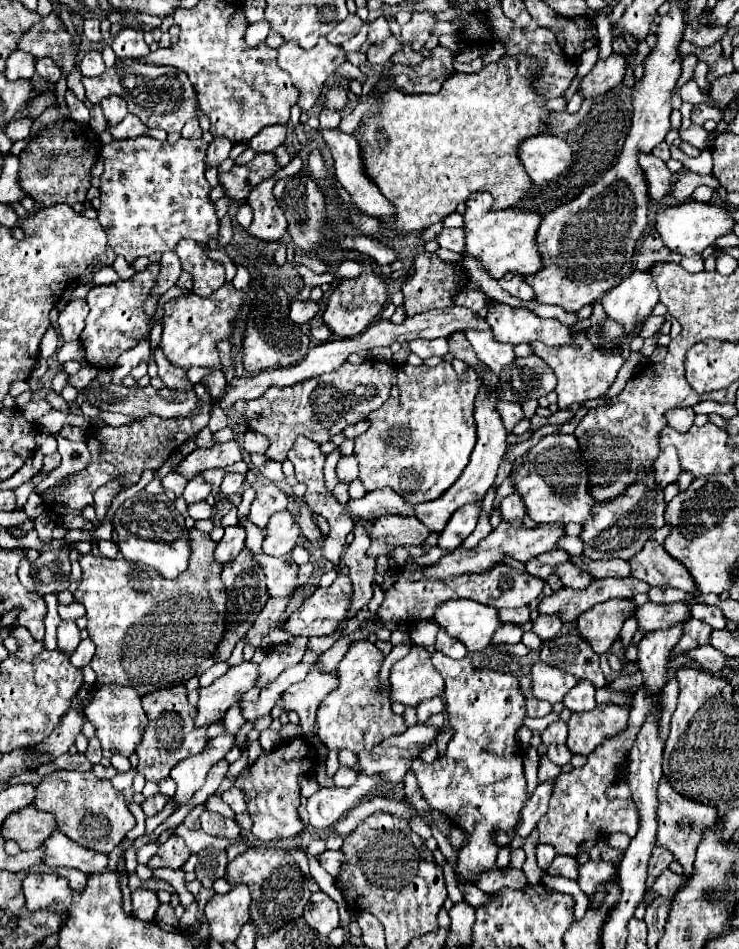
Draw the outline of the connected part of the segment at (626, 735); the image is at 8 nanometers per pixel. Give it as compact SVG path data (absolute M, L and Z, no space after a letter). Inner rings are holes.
M640 685L632 709L630 709L630 719L628 727L614 735L610 741L604 741L590 753L588 763L582 769L574 769L572 773L560 773L554 793L550 797L550 807L548 813L538 821L538 833L540 833L540 843L550 843L556 853L564 855L576 855L578 847L586 839L606 839L610 833L622 831L634 837L638 832L639 815L632 799L610 799L606 795L608 787L616 785L622 779L622 765L626 761L626 755L630 753L630 747L634 745L634 739L638 731L642 729L650 709L654 709L654 699L646 691L646 685Z

